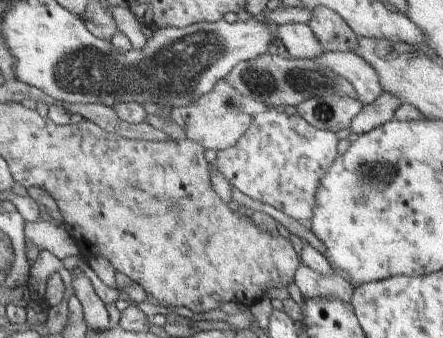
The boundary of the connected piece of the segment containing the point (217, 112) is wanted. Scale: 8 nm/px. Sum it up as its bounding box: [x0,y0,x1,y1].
[171,78,252,151]

